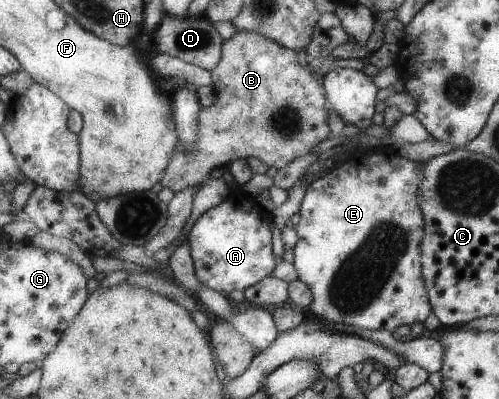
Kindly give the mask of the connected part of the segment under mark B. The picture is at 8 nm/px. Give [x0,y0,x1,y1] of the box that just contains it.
[160,31,329,192]

